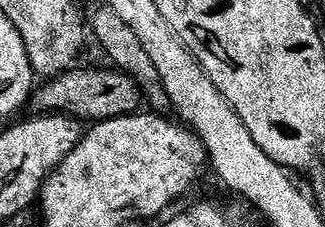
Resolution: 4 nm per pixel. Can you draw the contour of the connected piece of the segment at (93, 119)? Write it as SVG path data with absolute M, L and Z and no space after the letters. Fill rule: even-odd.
M74 67L57 77L50 77L38 84L31 94L31 109L37 115L64 113L67 117L76 117L82 123L96 123L128 117L142 108L141 89L127 74L116 67L109 69L81 69Z

